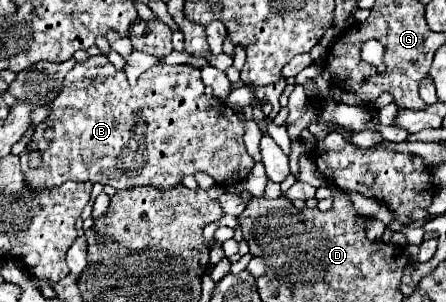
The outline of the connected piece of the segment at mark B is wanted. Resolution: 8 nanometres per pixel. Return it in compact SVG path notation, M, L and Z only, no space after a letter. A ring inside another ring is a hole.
M99 54L89 58L85 64L75 64L75 68L65 76L59 96L53 100L51 116L39 124L35 130L31 146L19 156L25 180L33 190L43 190L57 186L67 180L75 182L101 182L117 190L135 186L155 186L159 190L171 190L181 184L181 176L205 172L217 180L221 186L231 186L243 182L255 160L247 154L243 144L245 126L235 110L225 106L219 98L205 96L205 84L201 82L201 72L191 66L153 66L143 72L137 82L129 82L123 70L117 70L107 56ZM47 124L53 130L53 138L45 140L43 132ZM41 152L41 166L29 166L29 154Z

